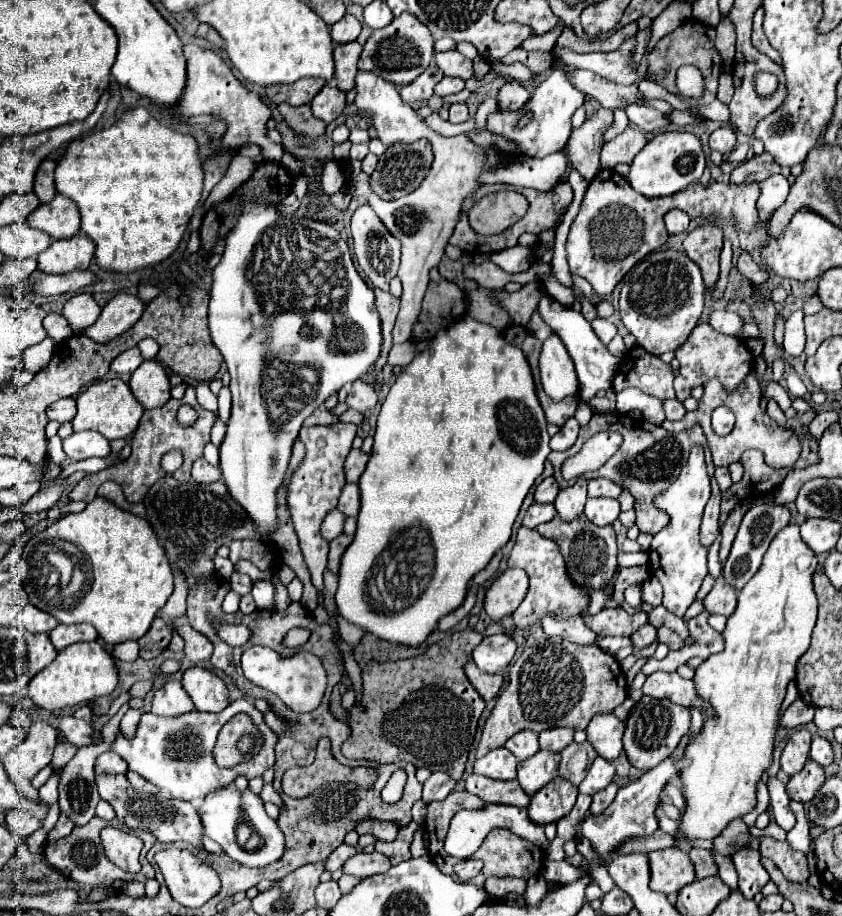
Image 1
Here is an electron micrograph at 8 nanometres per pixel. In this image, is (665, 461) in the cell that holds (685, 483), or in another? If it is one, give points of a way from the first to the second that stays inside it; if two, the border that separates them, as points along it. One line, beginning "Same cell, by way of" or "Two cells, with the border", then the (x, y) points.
Two cells, with the border (658, 494), (670, 486), (673, 481), (676, 481), (683, 465), (688, 461), (691, 449)

